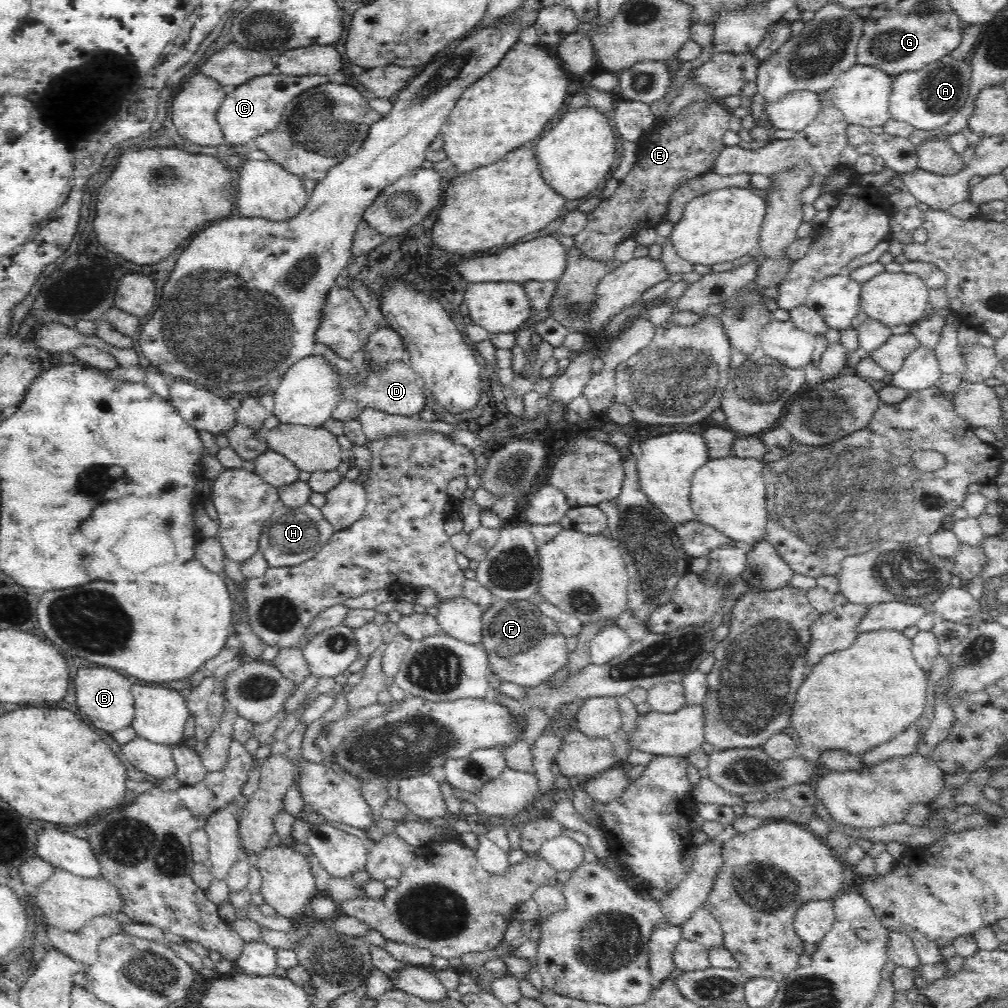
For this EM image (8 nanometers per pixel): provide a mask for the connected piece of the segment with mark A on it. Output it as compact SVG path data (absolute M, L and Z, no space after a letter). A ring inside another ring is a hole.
M944 56L920 70L906 71L894 76L889 98L889 113L893 120L906 122L914 129L933 131L952 120L966 104L970 90L971 66L968 61Z

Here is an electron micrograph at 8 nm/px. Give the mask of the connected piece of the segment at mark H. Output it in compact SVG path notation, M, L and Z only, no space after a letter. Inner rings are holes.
M309 502L299 507L278 505L261 530L258 551L272 568L296 566L318 554L328 544L334 531L332 525L324 519L321 508Z

